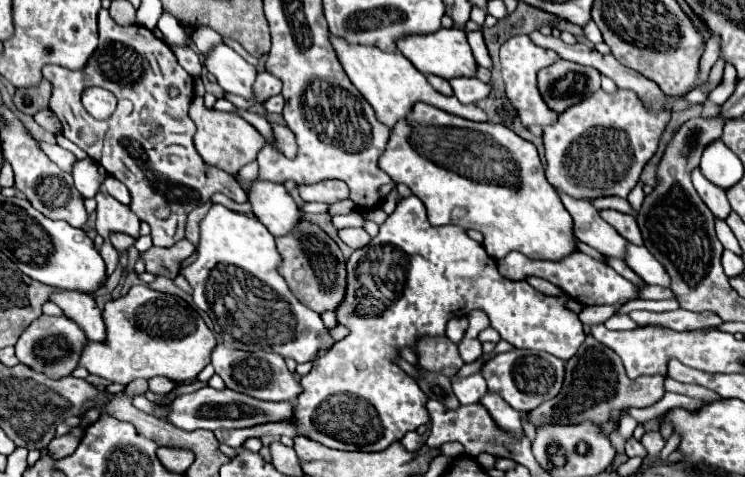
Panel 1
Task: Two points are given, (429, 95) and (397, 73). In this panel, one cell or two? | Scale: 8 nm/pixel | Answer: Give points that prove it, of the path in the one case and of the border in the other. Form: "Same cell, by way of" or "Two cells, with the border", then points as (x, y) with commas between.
Same cell, by way of (413, 82)

